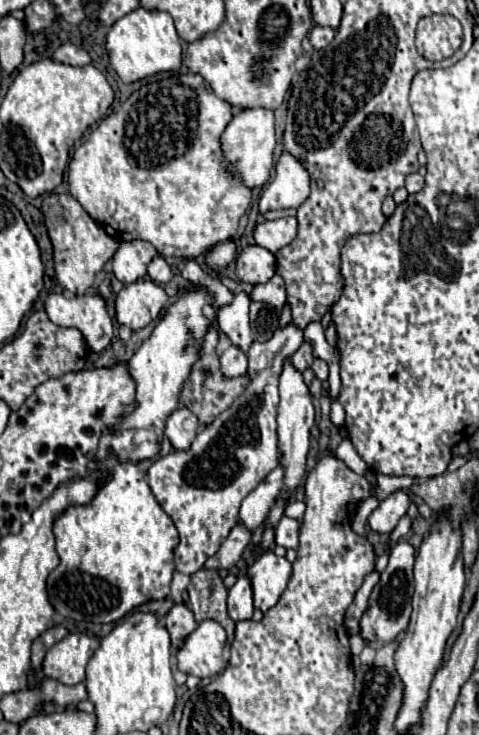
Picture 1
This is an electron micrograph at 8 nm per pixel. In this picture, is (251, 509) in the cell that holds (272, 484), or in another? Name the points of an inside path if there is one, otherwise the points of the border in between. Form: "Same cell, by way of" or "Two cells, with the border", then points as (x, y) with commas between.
Same cell, by way of (263, 498)

